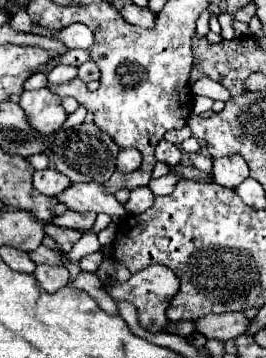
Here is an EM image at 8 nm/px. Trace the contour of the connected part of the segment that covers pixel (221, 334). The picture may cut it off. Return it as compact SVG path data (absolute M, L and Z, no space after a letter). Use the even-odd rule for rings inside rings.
M236 312L234 314L208 314L208 316L196 318L192 322L196 326L196 332L204 334L206 338L220 340L220 342L234 340L236 336L244 334L250 324L242 312L238 312L238 314Z

